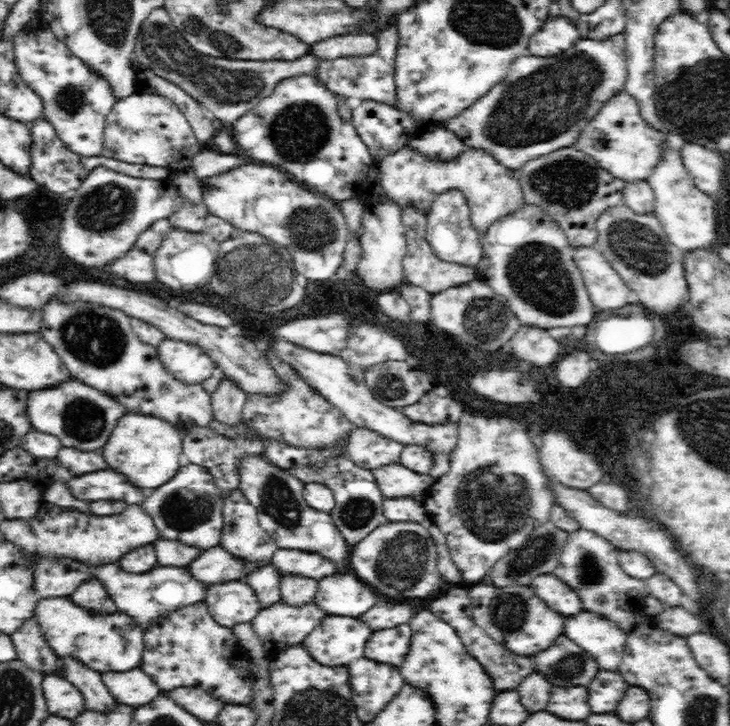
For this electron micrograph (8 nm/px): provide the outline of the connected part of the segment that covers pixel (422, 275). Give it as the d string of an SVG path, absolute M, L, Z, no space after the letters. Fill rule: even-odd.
M413 206L404 208L401 213L403 224L407 229L407 254L403 258L403 272L407 284L423 288L426 292L434 295L438 292L444 292L447 288L469 283L476 278L476 268L472 265L454 264L450 261L438 259L426 240L426 216L417 212Z

